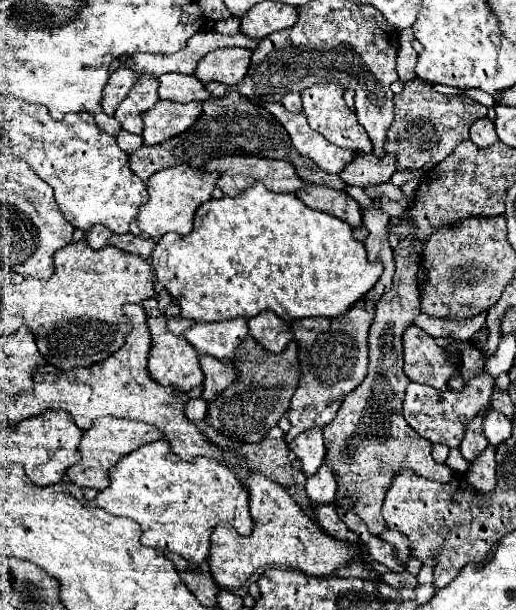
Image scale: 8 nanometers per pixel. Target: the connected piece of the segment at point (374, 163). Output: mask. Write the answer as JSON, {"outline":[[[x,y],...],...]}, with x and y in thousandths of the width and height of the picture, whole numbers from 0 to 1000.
{"outline":[[[692,252],[688,262],[669,272],[657,289],[672,305],[727,305],[738,298],[750,298],[762,285],[766,272],[766,256],[750,252],[742,262],[727,262],[723,252]]]}

